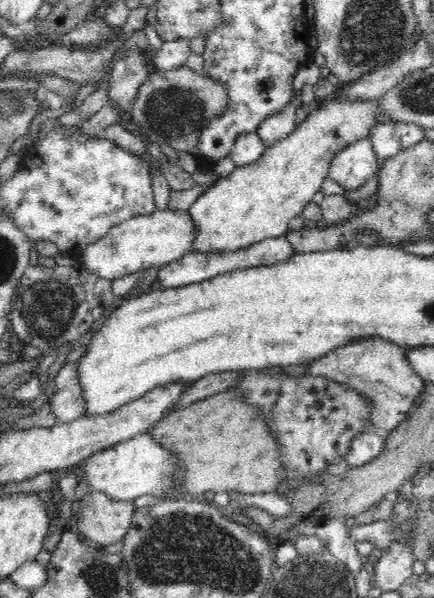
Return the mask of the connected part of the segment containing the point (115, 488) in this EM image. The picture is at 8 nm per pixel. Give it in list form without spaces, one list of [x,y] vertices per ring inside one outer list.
[[[144,432],[132,437],[128,441],[112,445],[106,449],[100,449],[96,453],[92,453],[90,457],[84,457],[80,461],[80,473],[76,474],[76,480],[78,483],[83,483],[84,488],[88,488],[91,492],[102,492],[104,495],[112,500],[128,501],[140,497],[140,495],[154,495],[160,499],[166,497],[182,497],[182,495],[168,495],[170,493],[170,485],[172,485],[172,478],[170,475],[174,473],[176,464],[174,464],[174,458],[168,450],[164,450],[158,442],[154,441],[154,438]]]

